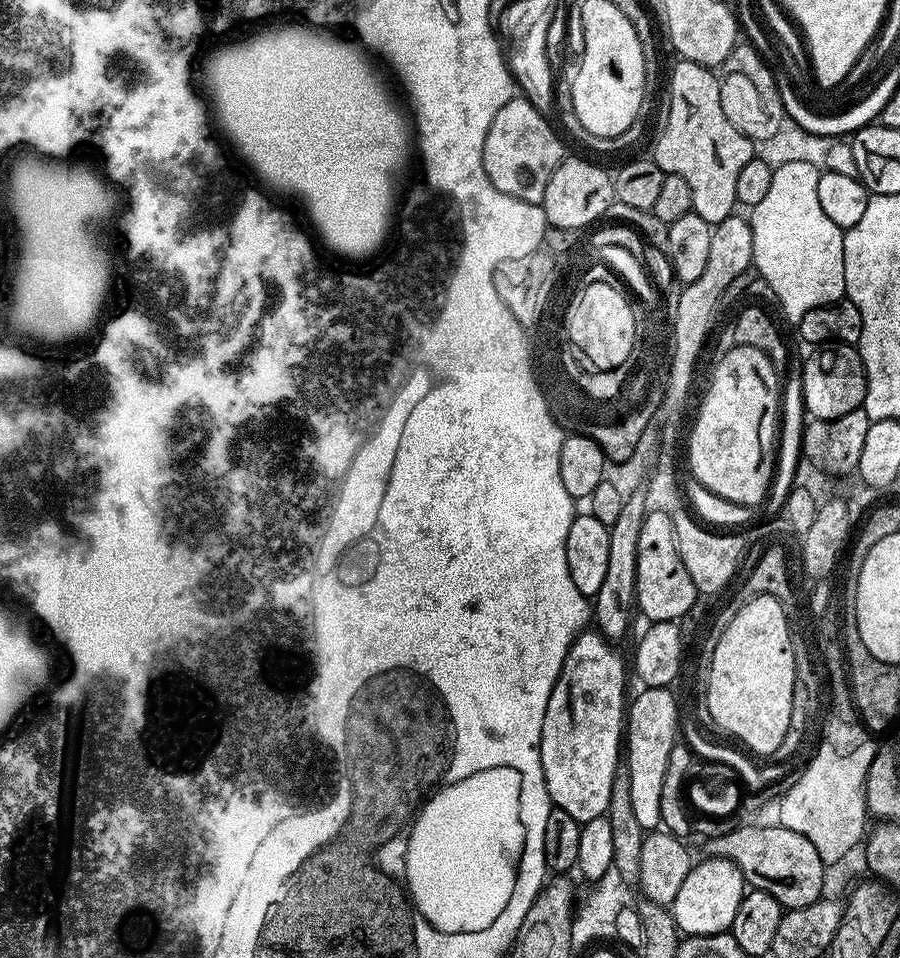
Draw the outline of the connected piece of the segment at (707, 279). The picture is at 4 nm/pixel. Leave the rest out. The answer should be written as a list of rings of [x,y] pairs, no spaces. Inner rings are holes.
[[[733,214],[713,227],[710,238],[710,259],[706,262],[699,278],[694,278],[694,282],[679,289],[680,298],[674,304],[680,310],[680,352],[697,352],[696,348],[702,353],[705,351],[705,339],[712,328],[712,315],[718,312],[718,305],[726,286],[730,286],[734,278],[745,275],[749,271],[747,268],[753,267],[753,250],[752,225],[745,217],[743,220],[739,214]]]

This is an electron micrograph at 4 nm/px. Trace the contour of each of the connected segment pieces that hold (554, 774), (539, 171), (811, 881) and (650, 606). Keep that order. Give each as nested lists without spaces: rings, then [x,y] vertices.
[[[585,630],[577,636],[576,641],[572,643],[570,650],[566,654],[566,662],[562,662],[560,677],[554,686],[554,690],[550,694],[550,702],[546,702],[546,718],[542,722],[542,738],[540,739],[538,757],[542,770],[544,771],[544,781],[546,782],[546,790],[548,791],[548,799],[555,807],[566,810],[566,814],[570,814],[570,818],[574,818],[580,824],[585,824],[594,818],[605,815],[607,807],[610,806],[610,788],[613,785],[615,768],[622,763],[622,737],[626,732],[624,660],[612,648],[615,647],[613,647],[607,637],[601,636],[596,630]]]
[[[513,98],[494,114],[494,122],[490,122],[484,143],[484,169],[488,180],[503,196],[510,196],[523,204],[543,205],[546,186],[566,156],[564,144],[548,125],[548,118],[527,98]]]
[[[749,824],[746,828],[739,826],[724,837],[705,839],[703,844],[705,857],[717,856],[734,862],[734,866],[742,870],[745,881],[751,887],[770,894],[786,910],[802,909],[823,897],[825,864],[808,838],[784,825],[760,827]]]
[[[648,510],[638,535],[635,607],[638,610],[640,607],[641,614],[645,616],[645,621],[648,622],[658,620],[679,621],[680,616],[686,615],[695,606],[696,599],[698,599],[696,587],[690,579],[690,573],[687,572],[686,566],[682,566],[682,558],[678,554],[674,522],[670,518],[670,514],[667,510],[660,510],[660,512]]]

